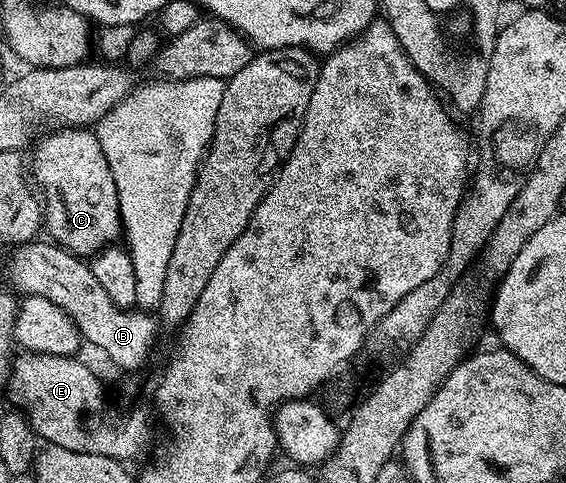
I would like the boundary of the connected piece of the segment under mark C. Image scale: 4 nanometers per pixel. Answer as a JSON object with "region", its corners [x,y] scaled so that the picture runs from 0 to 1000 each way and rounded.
{"region":[[[104,265],[85,277],[90,277],[85,286],[71,284],[60,296],[53,313],[55,327],[51,319],[51,360],[72,404],[81,482],[90,482],[85,484],[88,499],[115,511],[127,526],[166,530],[189,509],[208,503],[217,484],[217,458],[210,451],[207,381],[200,381],[200,356],[193,356],[186,315],[178,315],[178,298],[159,267]]]}

